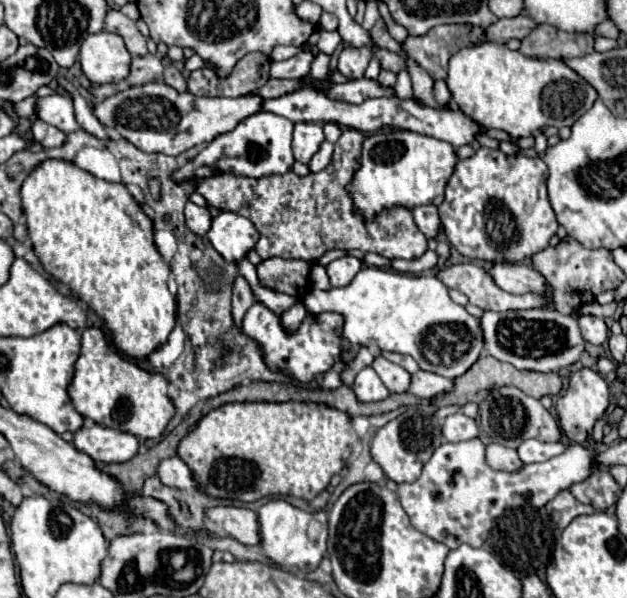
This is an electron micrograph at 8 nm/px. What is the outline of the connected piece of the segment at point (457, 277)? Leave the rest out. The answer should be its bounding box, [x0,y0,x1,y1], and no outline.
[437,262,549,310]

